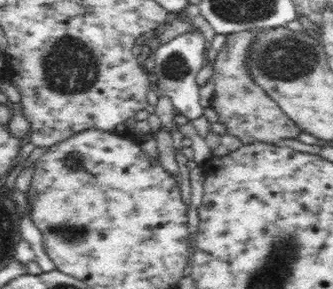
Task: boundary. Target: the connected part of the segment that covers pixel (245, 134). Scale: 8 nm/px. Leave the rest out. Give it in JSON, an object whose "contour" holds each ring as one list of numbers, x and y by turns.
{"contour":[[259,30,226,34,227,43,215,58,214,66,214,95,210,100,210,107,218,113,218,121,224,123,227,133,238,137,242,144,264,142,278,144,284,138,297,138,302,132,293,120,270,99,266,92,252,81,248,74,246,62,250,58,250,48,258,36]]}

